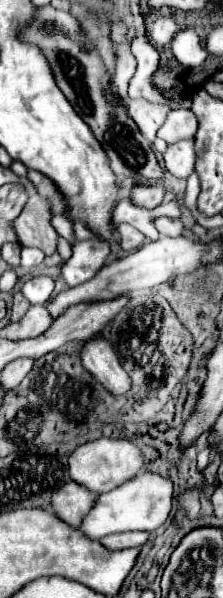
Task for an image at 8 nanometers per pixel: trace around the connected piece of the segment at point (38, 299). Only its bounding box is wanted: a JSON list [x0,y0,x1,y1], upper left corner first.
[22,275,54,305]

